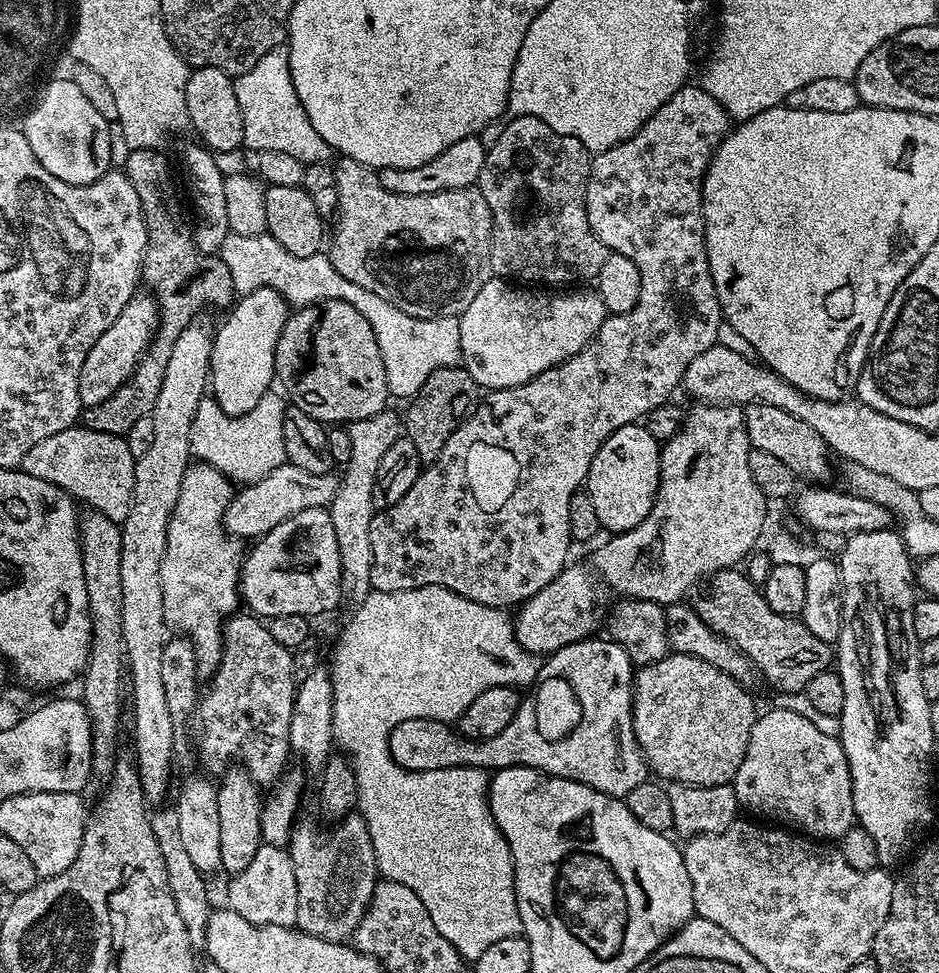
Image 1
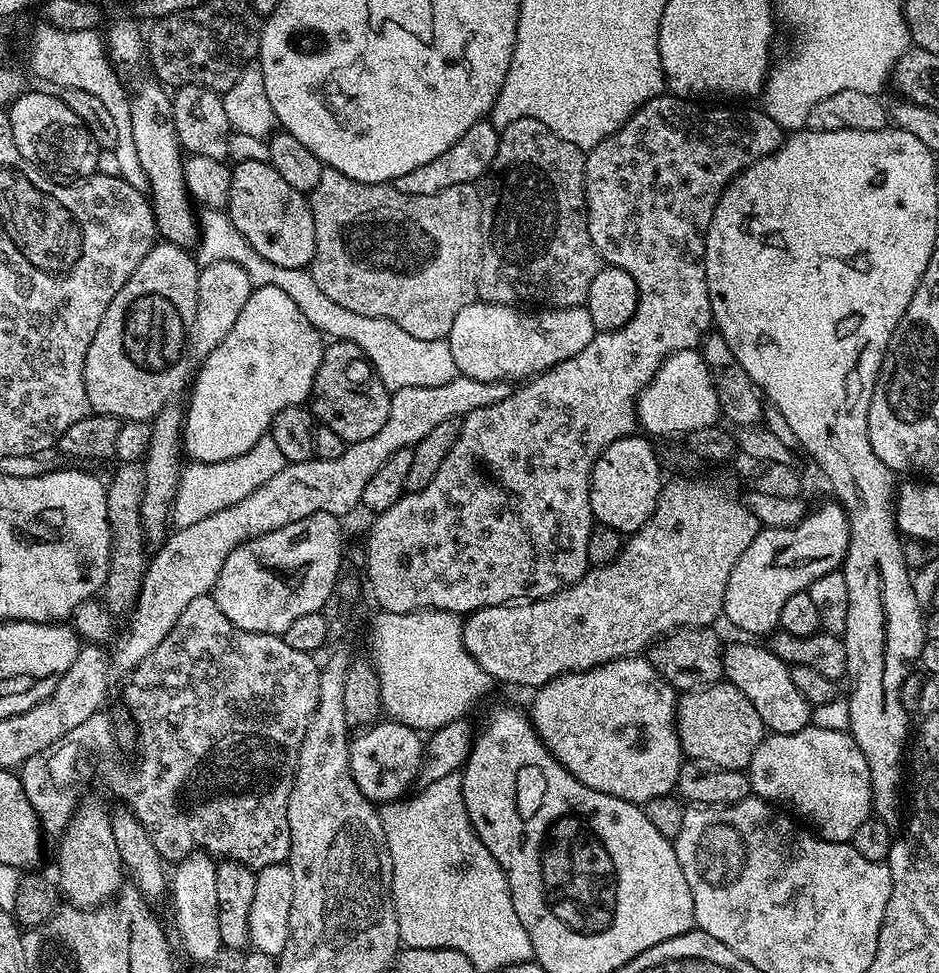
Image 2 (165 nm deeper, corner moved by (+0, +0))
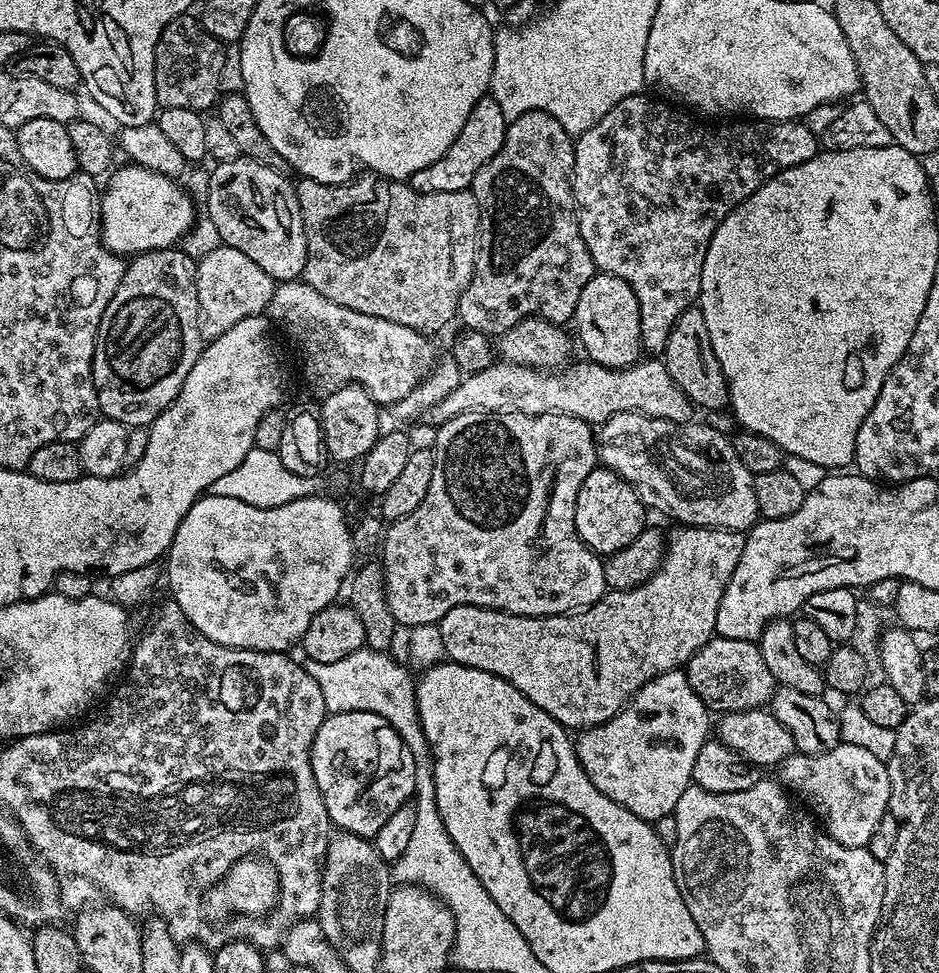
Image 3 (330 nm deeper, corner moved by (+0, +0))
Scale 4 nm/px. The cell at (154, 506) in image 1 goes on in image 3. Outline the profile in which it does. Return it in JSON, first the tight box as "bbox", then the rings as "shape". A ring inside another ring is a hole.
{"bbox":[196,246,274,342],"shape":[[[223,246],[199,257],[196,265],[196,289],[200,307],[200,338],[207,342],[226,334],[230,326],[238,326],[242,318],[261,315],[267,309],[274,281],[255,262],[250,262],[242,250]]]}

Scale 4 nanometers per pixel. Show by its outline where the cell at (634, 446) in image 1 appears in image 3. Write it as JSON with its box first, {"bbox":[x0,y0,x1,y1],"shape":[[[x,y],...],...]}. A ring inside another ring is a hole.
{"bbox":[574,466,646,558],"shape":[[[597,466],[593,472],[586,474],[586,482],[582,482],[582,488],[578,490],[578,502],[574,510],[574,526],[578,530],[578,538],[597,556],[607,558],[618,550],[630,546],[638,534],[646,527],[646,509],[638,494],[628,485],[617,472],[611,472],[609,468]]]}

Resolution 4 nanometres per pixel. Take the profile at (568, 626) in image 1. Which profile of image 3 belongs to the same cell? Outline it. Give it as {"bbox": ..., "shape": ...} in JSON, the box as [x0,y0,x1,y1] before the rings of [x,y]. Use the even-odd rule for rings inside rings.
{"bbox":[438,526,745,730],"shape":[[[676,526],[672,533],[670,531],[667,533],[664,561],[651,578],[630,590],[609,590],[605,592],[602,599],[594,602],[590,607],[582,608],[578,612],[569,612],[567,616],[515,616],[509,612],[495,612],[493,608],[479,608],[473,604],[454,606],[454,610],[450,610],[450,614],[443,616],[438,625],[442,634],[445,657],[451,663],[486,670],[490,674],[510,682],[522,694],[526,694],[526,698],[530,698],[530,702],[534,702],[534,706],[546,710],[546,714],[550,714],[550,718],[557,720],[563,728],[569,730],[597,728],[602,722],[617,716],[625,704],[632,699],[632,695],[642,686],[646,686],[646,682],[650,682],[663,672],[683,669],[687,665],[688,659],[708,640],[712,639],[716,631],[718,602],[722,602],[722,594],[726,594],[726,586],[730,582],[730,574],[734,574],[734,566],[738,566],[738,558],[742,558],[745,539],[745,533],[731,532],[725,528]]]}

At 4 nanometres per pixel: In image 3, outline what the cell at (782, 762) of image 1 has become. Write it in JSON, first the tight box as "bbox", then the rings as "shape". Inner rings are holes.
{"bbox":[778,742,889,848],"shape":[[[842,742],[822,754],[795,751],[779,765],[778,772],[779,783],[791,790],[828,836],[842,846],[867,848],[878,822],[889,815],[888,765],[862,746]]]}

